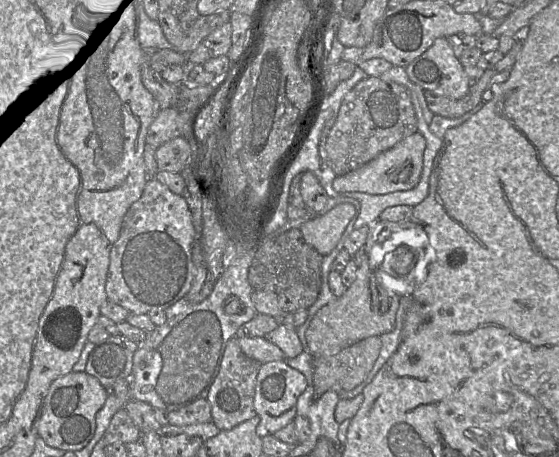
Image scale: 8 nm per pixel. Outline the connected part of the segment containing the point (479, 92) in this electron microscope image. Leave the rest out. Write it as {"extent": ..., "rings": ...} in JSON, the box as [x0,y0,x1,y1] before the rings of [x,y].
{"extent":[424,68,498,118],"rings":[[[496,68],[485,70],[479,80],[470,86],[467,94],[460,99],[451,99],[431,90],[424,90],[427,107],[434,115],[447,118],[461,117],[482,100],[488,82],[496,73],[498,73]]]}

